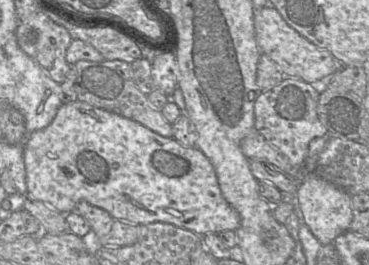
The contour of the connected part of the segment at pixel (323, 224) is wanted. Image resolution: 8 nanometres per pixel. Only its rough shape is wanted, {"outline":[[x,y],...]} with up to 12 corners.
{"outline":[[328,137],[310,143],[295,191],[321,246],[349,231],[352,196],[314,174]]}

